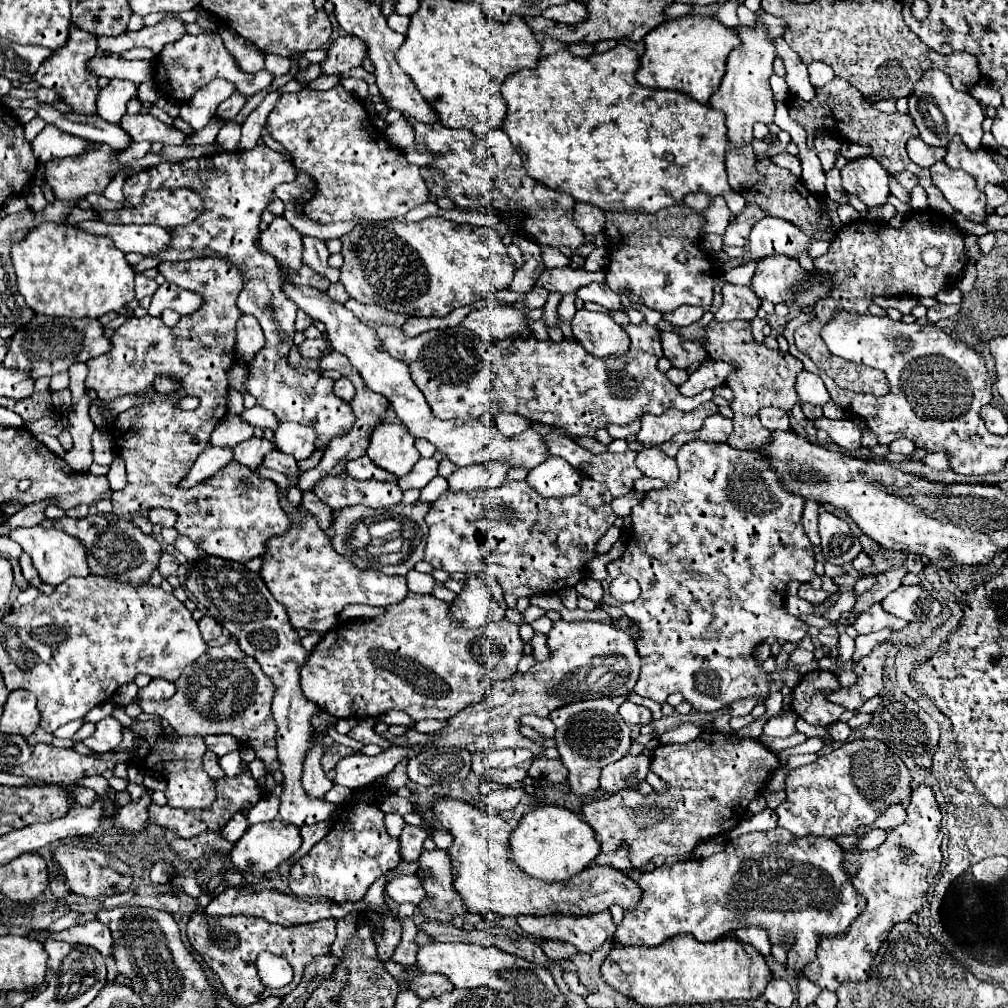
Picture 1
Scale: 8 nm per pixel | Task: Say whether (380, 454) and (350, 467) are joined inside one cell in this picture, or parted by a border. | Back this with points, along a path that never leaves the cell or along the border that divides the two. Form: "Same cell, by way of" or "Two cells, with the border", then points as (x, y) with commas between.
Two cells, with the border (366, 454), (372, 460), (372, 463), (375, 463), (381, 470), (388, 471), (388, 473), (397, 476), (397, 479)

